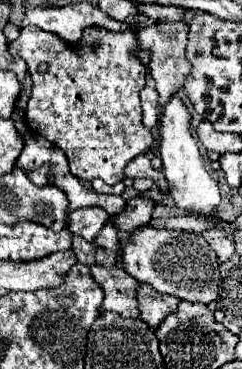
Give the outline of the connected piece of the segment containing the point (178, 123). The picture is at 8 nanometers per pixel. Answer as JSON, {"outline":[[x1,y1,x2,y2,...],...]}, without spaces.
{"outline":[[175,93,167,103,159,119,161,129,161,161,163,161,163,173,169,181,171,195,175,199,175,205,181,209,189,209,197,215,211,215,219,205,219,185,211,177,211,173,205,169,205,163,199,155,197,139,191,135,191,113,185,107,179,93]]}

